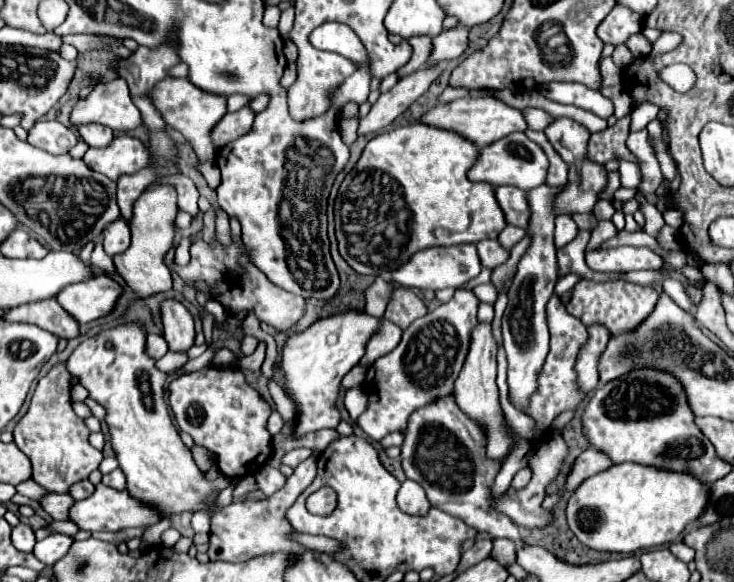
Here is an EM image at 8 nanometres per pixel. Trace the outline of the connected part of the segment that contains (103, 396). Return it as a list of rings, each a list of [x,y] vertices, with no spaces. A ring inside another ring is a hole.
[[[129,322],[129,324],[119,324],[113,330],[103,330],[97,336],[91,336],[83,340],[73,354],[67,360],[67,370],[75,376],[79,376],[79,382],[89,390],[89,398],[99,402],[107,414],[105,422],[109,426],[109,436],[111,436],[111,446],[115,450],[119,468],[127,476],[127,490],[131,496],[153,504],[159,508],[163,518],[175,514],[175,512],[197,512],[203,508],[211,508],[211,504],[203,504],[203,500],[217,488],[225,488],[223,476],[219,476],[215,482],[205,480],[201,470],[197,468],[191,450],[185,448],[181,442],[181,436],[171,420],[167,402],[165,402],[165,382],[169,376],[179,378],[187,374],[185,370],[177,372],[161,372],[155,366],[155,358],[147,354],[147,328],[143,322]]]

